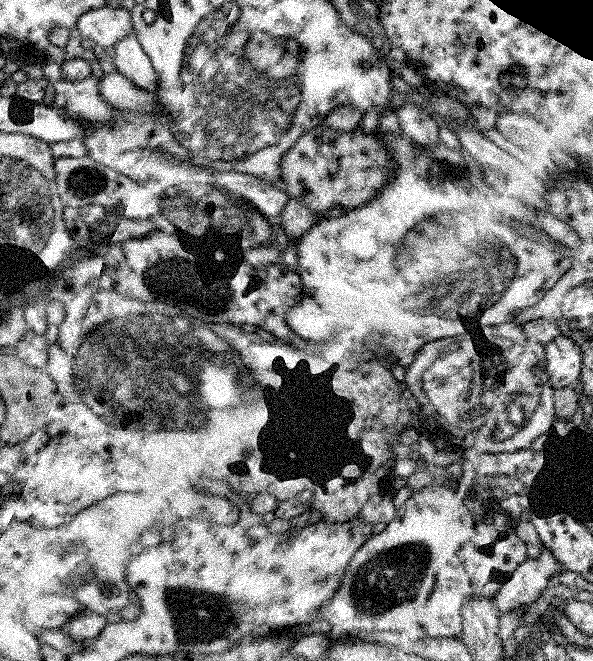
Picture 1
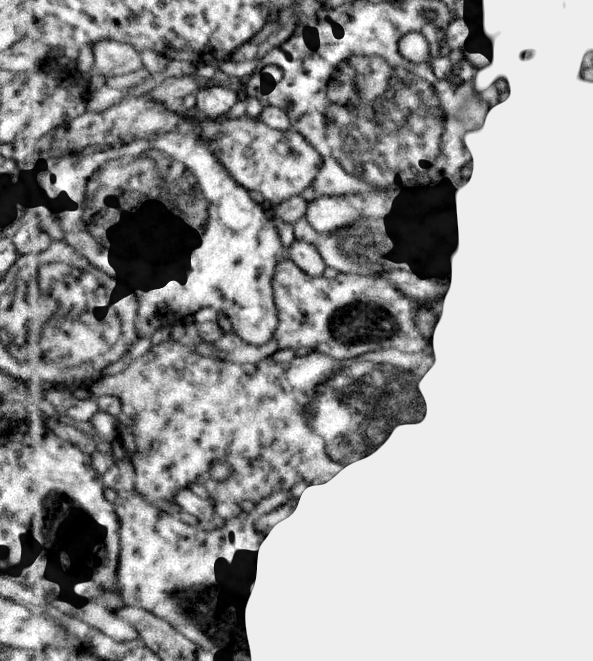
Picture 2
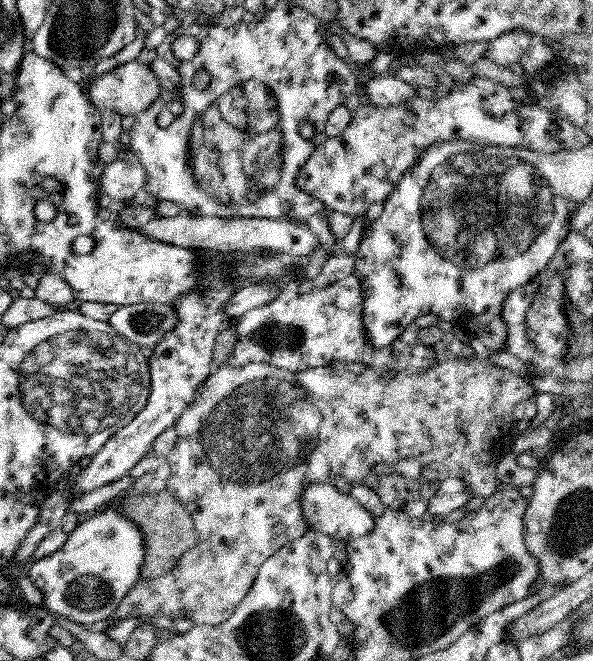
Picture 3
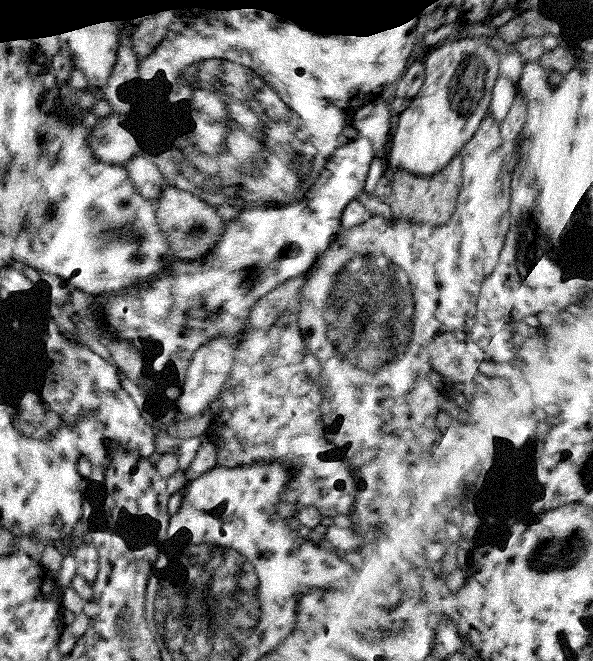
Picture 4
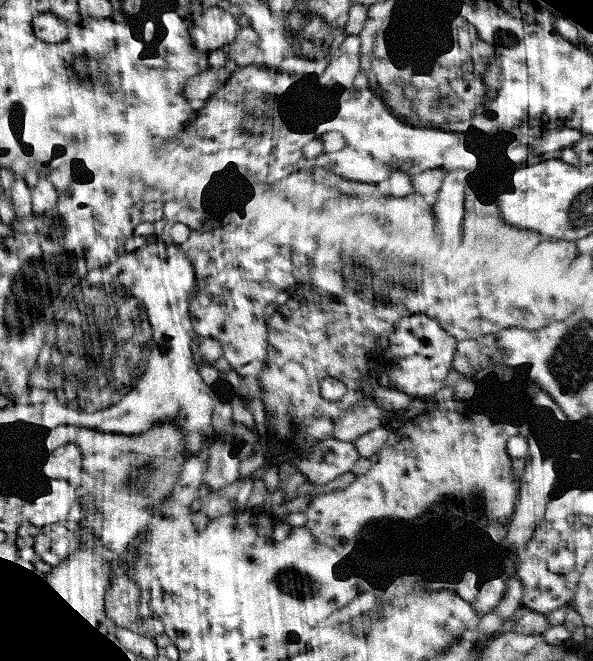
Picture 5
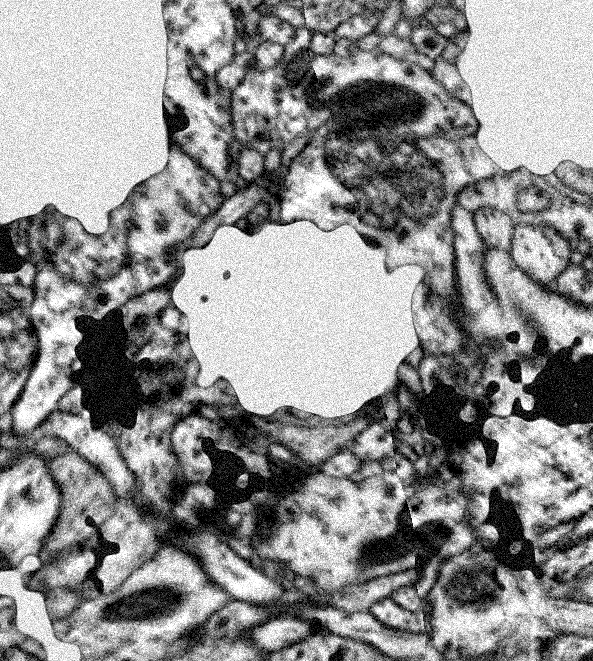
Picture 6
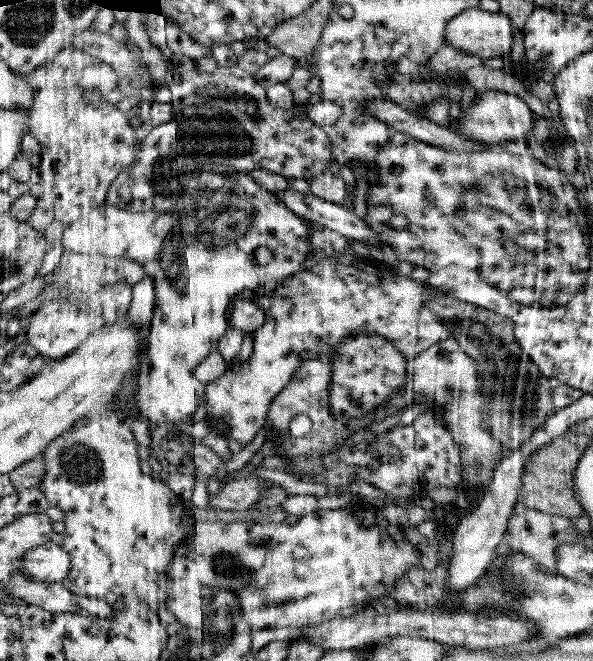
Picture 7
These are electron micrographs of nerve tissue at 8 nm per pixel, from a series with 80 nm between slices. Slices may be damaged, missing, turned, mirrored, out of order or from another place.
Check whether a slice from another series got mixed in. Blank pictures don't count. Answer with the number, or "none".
none

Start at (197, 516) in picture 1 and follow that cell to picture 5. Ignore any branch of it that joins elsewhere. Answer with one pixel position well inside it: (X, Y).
(420, 347)

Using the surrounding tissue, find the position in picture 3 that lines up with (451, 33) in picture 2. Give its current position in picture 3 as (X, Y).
(164, 67)

